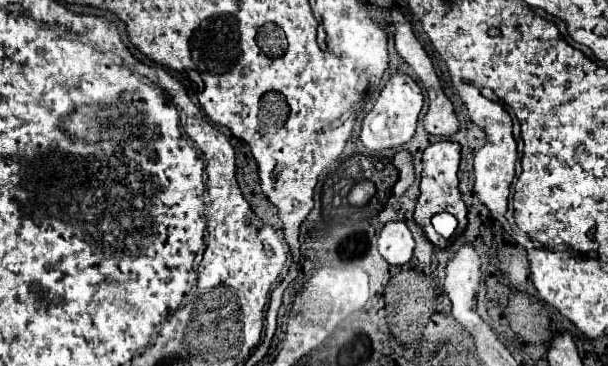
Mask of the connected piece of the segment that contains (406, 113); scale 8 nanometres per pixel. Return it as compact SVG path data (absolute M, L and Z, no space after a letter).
M400 72L392 74L392 78L382 88L376 104L362 120L360 138L362 138L364 146L368 150L384 150L384 148L394 148L394 146L406 144L416 132L416 122L418 122L422 104L424 104L424 96L422 96L422 88L418 86L418 82L414 78L410 78L408 74L400 74Z

